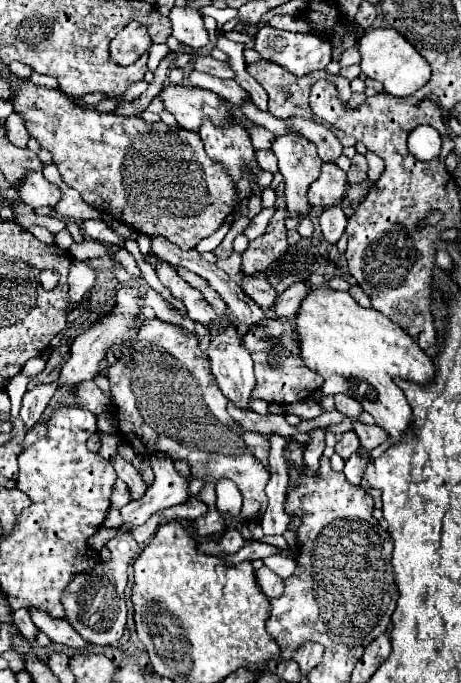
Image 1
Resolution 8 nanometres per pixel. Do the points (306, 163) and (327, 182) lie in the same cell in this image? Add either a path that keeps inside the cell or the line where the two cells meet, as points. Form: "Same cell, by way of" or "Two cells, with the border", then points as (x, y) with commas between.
Two cells, with the border (312, 207), (309, 204), (307, 194), (309, 188), (311, 187), (311, 184), (320, 176), (320, 171), (324, 163)

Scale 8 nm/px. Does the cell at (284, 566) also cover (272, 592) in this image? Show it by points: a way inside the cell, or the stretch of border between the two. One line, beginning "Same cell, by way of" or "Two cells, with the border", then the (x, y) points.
Two cells, with the border (265, 565), (267, 566), (267, 568), (273, 570), (275, 574), (278, 574), (279, 576), (281, 576), (281, 578), (284, 579)

